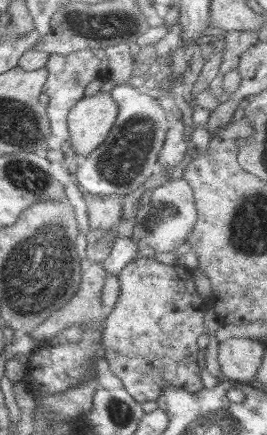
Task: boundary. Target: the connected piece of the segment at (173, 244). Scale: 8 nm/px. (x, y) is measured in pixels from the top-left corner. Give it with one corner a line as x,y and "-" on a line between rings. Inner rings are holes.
179,178
159,184
151,191
149,204
141,205
137,211
132,238
157,253
173,252
185,244
187,236
193,232
198,217
191,185
183,178

